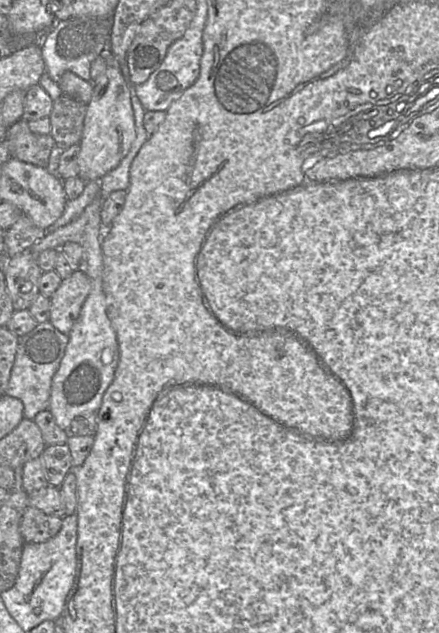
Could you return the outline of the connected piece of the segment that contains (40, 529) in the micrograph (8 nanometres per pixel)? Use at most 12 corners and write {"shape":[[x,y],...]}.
{"shape":[[28,505],[20,523],[25,543],[43,543],[62,518]]}

